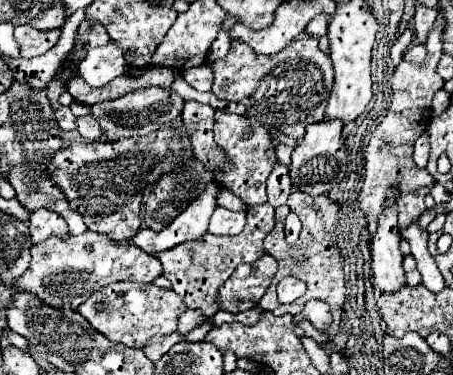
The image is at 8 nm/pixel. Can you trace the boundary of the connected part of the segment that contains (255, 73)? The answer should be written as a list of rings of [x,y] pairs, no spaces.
[[[310,36],[296,38],[274,56],[256,54],[246,42],[232,42],[230,52],[224,58],[210,62],[210,68],[214,72],[212,94],[222,100],[244,104],[250,120],[268,130],[286,134],[296,142],[304,136],[308,124],[324,118],[326,100],[334,82],[330,56],[324,54]]]

